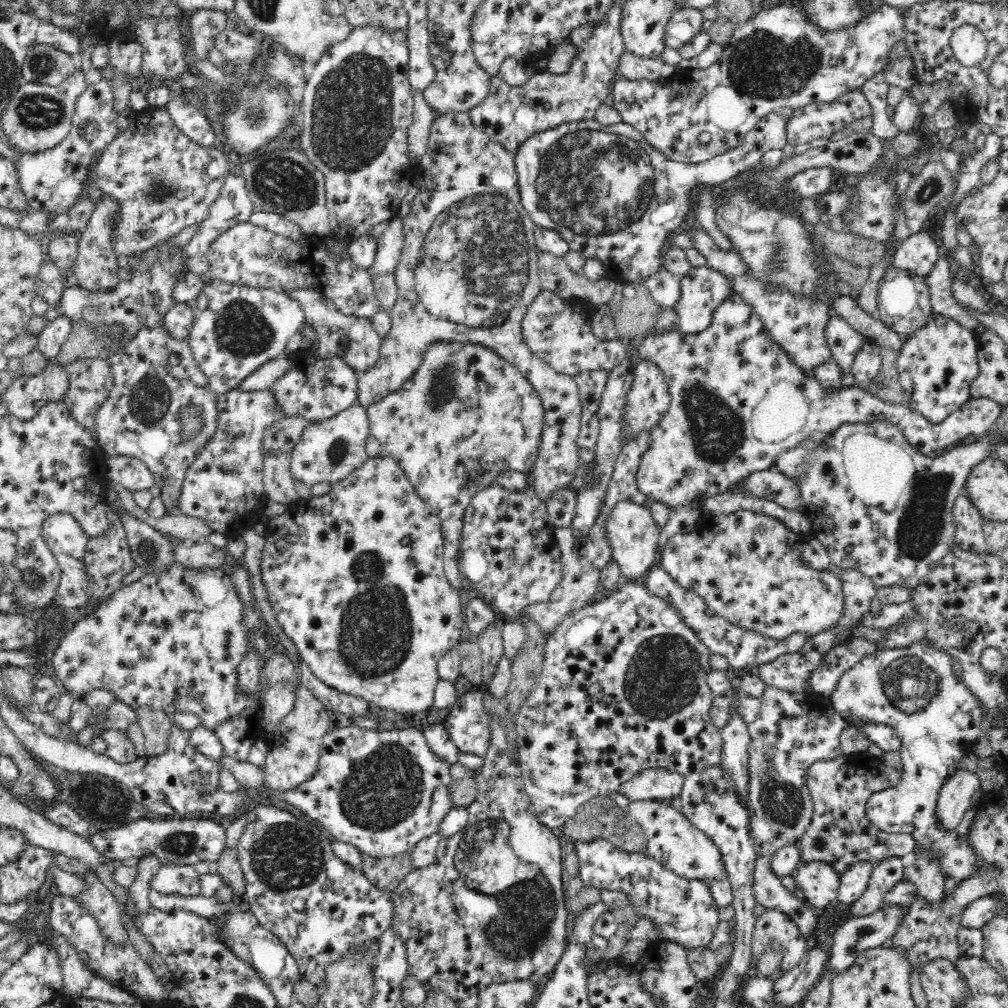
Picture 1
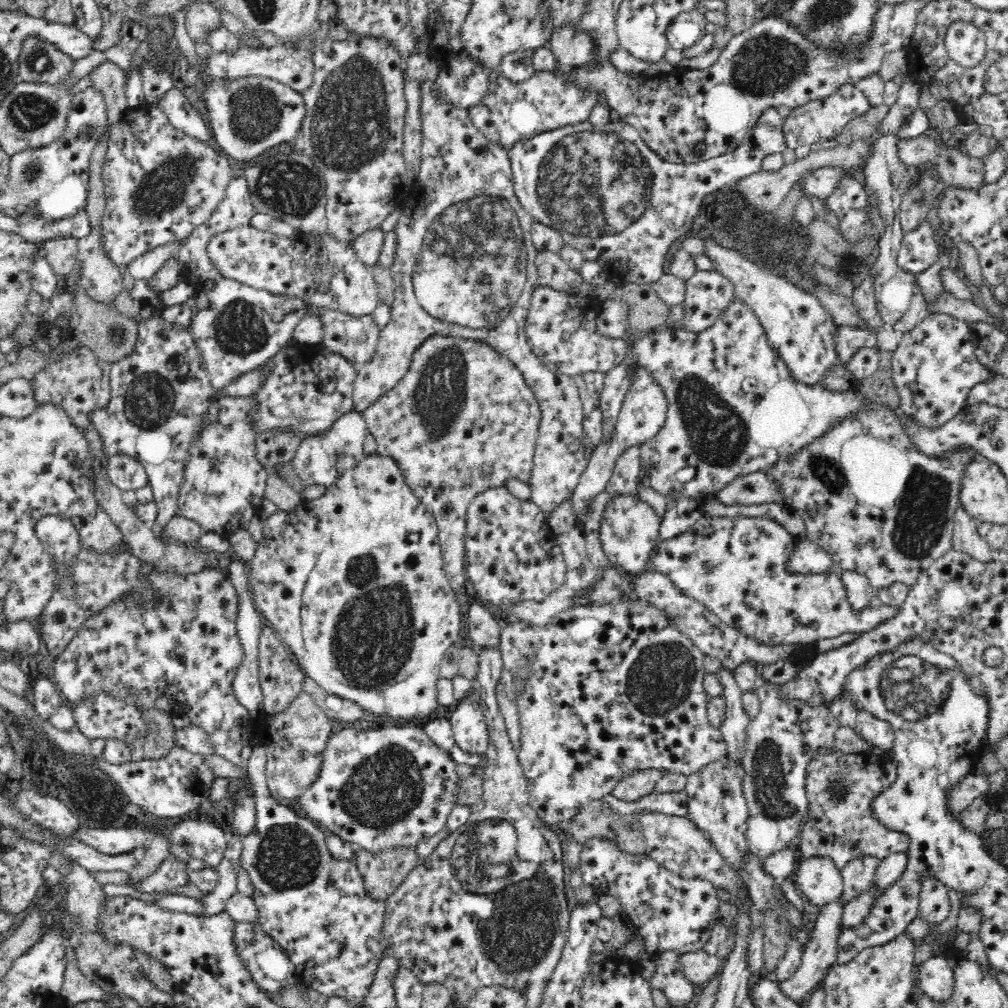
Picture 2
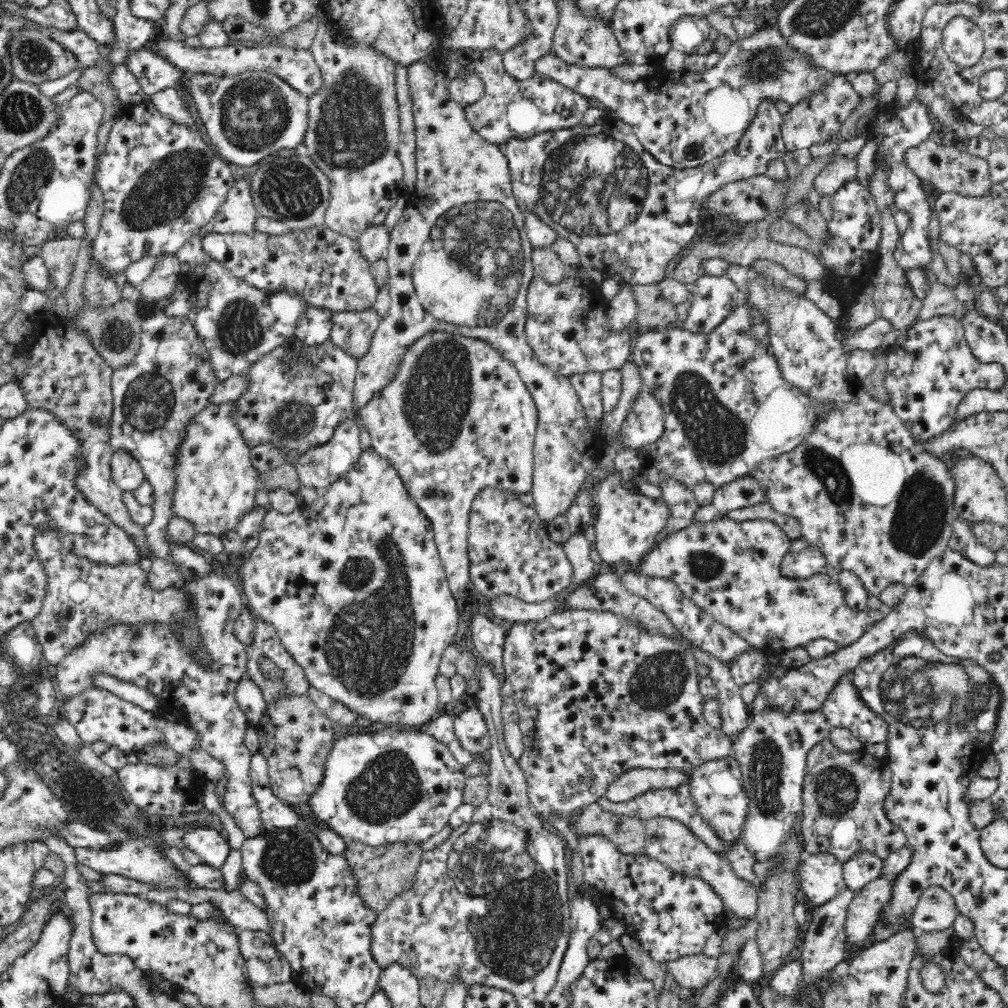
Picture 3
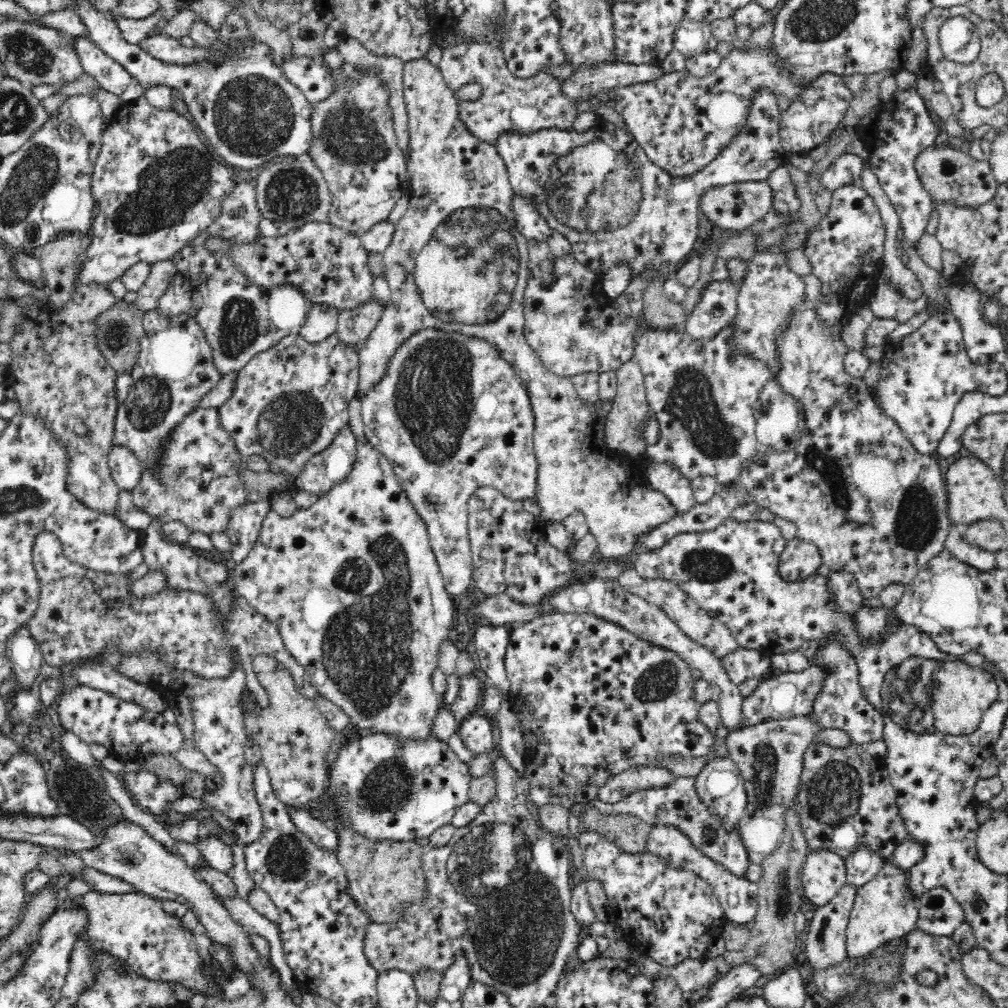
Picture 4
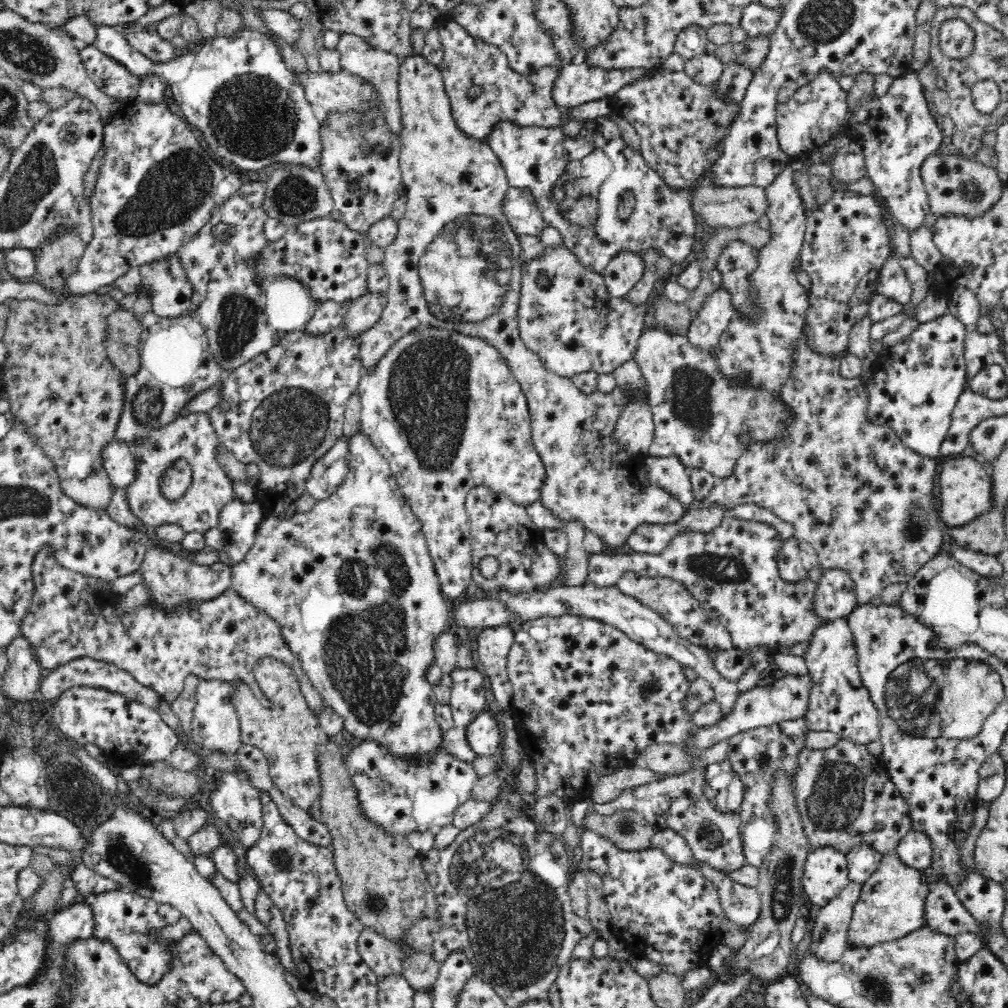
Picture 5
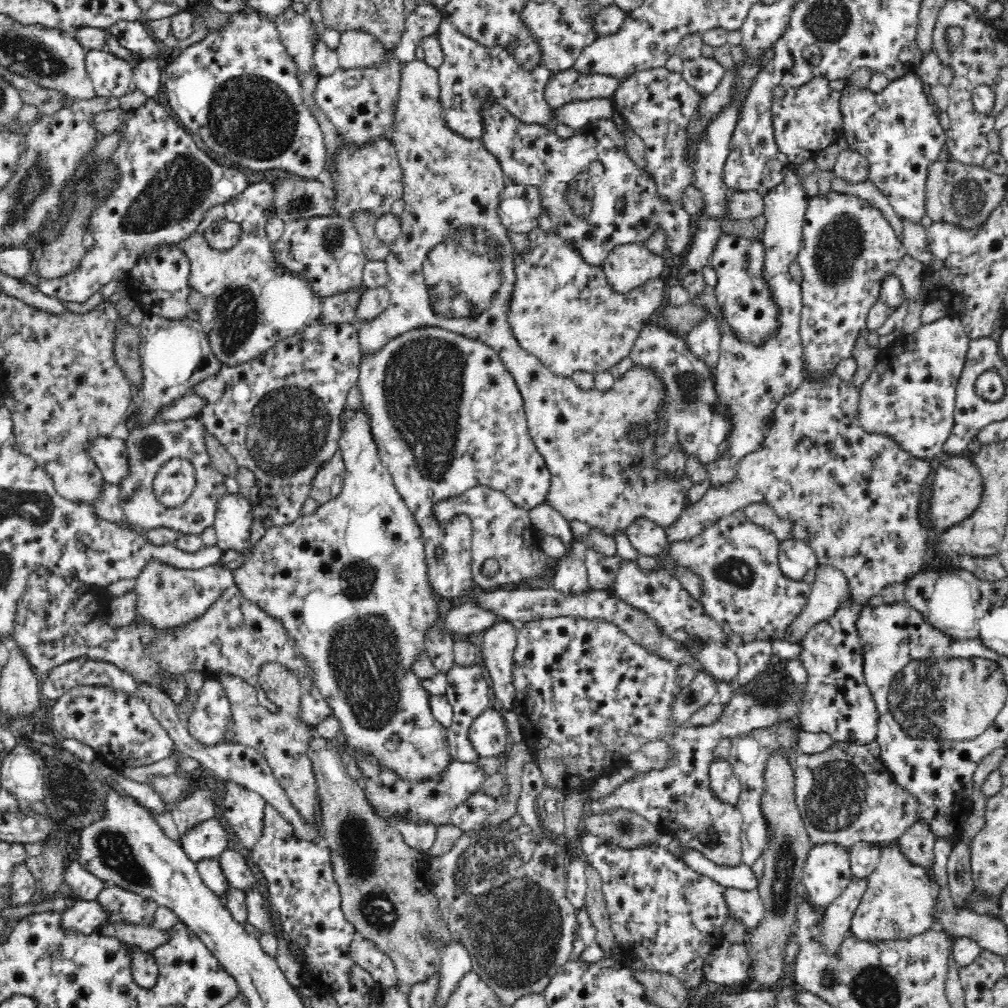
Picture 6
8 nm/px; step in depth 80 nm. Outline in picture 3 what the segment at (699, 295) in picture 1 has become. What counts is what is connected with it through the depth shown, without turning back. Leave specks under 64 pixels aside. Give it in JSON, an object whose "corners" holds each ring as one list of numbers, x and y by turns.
{"corners":[[702,272,698,278,695,278,690,288,690,310,686,320,680,325,687,331,694,333,707,333,714,330,724,317,727,317,734,307,741,302,740,292,737,286,724,275,709,275]]}

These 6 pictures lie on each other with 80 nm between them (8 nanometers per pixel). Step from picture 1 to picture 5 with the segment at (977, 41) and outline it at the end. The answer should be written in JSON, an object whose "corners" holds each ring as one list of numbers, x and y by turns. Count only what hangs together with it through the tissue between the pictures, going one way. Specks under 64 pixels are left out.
{"corners":[[956,15,938,28,939,47,952,60,966,60,974,54,976,33,966,20]]}

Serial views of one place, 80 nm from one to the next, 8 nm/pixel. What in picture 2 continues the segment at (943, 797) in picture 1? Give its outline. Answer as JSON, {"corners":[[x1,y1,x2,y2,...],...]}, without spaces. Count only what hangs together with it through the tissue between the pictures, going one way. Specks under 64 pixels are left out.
{"corners":[[970,772,961,776,950,787,950,790,945,794,945,807,947,812,958,821,958,816,972,804,975,798,986,795,992,795,986,779]]}

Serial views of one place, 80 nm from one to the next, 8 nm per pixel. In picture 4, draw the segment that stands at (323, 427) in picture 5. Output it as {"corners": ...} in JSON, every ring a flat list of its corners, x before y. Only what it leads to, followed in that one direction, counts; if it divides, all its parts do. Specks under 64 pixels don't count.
{"corners":[[299,335,282,338,274,349,256,356,237,374,234,397,218,407,222,425,236,439,243,458,258,453,270,461,269,470,284,472,294,481,288,490,294,495,298,489,298,474,303,464,313,455,324,450,348,425,348,403,358,390,359,352,354,347,338,343,335,335,322,343,306,343]]}

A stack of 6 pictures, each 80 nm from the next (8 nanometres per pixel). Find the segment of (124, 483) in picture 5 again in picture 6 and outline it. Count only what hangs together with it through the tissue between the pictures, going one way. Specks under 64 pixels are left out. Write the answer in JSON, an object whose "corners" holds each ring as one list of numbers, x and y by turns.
{"corners":[[120,438,98,439,89,449,107,483,120,485,130,476,128,445]]}

